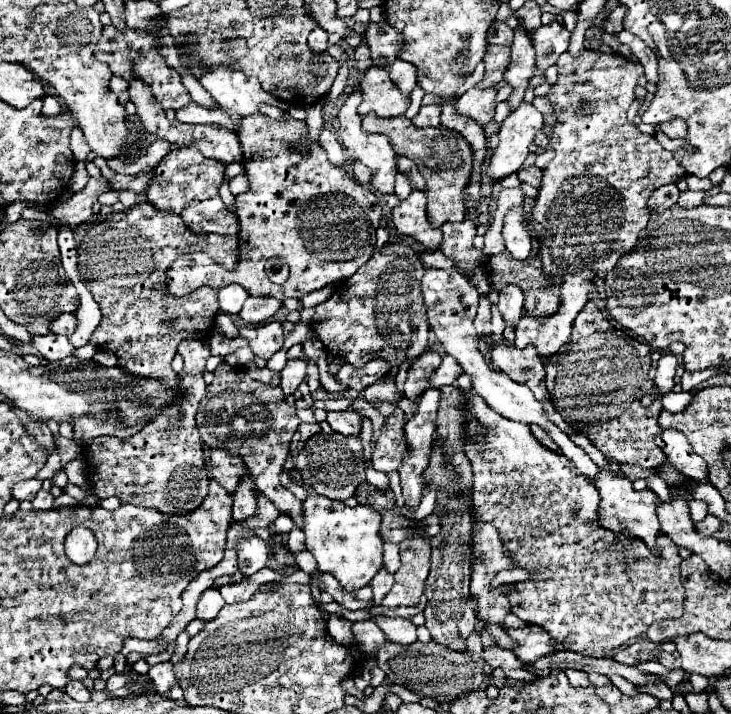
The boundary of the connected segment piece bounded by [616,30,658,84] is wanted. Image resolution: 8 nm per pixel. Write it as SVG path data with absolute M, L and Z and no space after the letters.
M622 30L620 34L616 34L616 38L622 42L622 44L628 44L632 48L632 54L638 58L638 62L644 66L644 74L650 82L658 82L658 60L656 60L656 54L634 34Z

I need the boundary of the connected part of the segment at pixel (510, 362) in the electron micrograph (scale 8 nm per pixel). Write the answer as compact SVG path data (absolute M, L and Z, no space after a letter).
M488 340L492 346L492 364L496 370L504 372L510 380L518 382L518 384L526 384L534 396L544 404L548 418L562 428L562 432L566 434L574 434L578 432L576 428L572 428L570 424L566 424L562 420L562 416L554 410L554 406L548 400L548 390L544 384L544 364L540 362L538 354L534 354L534 346L528 346L526 350L518 350L516 346L506 346L506 342L502 342L500 346L494 346L492 340Z

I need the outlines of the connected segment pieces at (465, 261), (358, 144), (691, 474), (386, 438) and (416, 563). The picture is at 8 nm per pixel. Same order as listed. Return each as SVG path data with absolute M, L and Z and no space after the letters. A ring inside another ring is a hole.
M464 220L460 224L448 224L442 226L442 254L466 274L472 276L474 270L482 264L483 252L478 251L473 244L476 236L476 226L470 220Z
M354 90L354 94L350 94L340 110L340 138L342 138L342 144L346 146L346 152L360 160L364 166L370 168L372 172L372 186L382 192L382 194L394 194L394 178L396 178L396 154L390 146L390 140L386 136L380 136L380 134L366 134L360 126L362 118L358 116L356 108L360 106L362 98L358 94L358 90ZM346 128L346 130L344 130Z
M662 432L660 436L656 436L656 444L664 452L668 464L672 464L678 472L694 480L704 480L708 476L706 462L698 454L694 454L682 432Z
M394 410L394 414L388 418L382 434L378 436L376 444L372 446L372 468L380 472L392 472L398 470L406 452L404 444L404 414L402 410Z
M418 536L400 544L402 566L394 574L394 586L384 598L384 606L418 606L424 592L424 582L430 572L430 544Z

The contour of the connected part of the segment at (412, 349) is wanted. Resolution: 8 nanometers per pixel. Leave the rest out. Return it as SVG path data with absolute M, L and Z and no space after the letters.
M386 244L380 254L374 252L372 258L362 268L358 268L354 276L344 280L326 302L316 306L316 314L310 322L316 338L332 356L338 356L340 362L348 362L356 368L362 368L374 358L382 358L390 366L402 366L404 362L412 364L430 346L430 324L426 322L426 308L420 294L420 280L424 272L424 264L410 246Z

